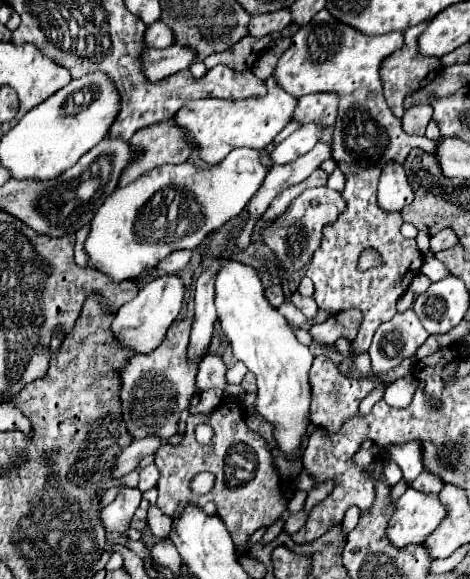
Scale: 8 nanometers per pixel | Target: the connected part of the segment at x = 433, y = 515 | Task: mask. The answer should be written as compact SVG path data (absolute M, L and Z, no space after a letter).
M408 487L398 499L398 509L388 527L388 539L396 547L422 543L448 515L448 507L440 501L438 493L422 493Z

